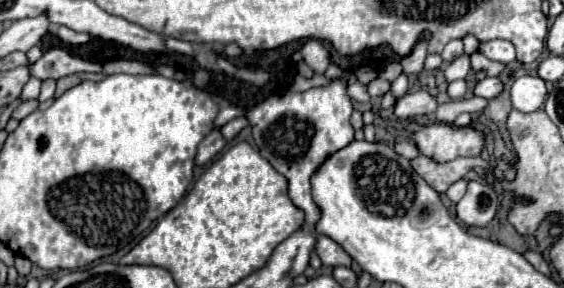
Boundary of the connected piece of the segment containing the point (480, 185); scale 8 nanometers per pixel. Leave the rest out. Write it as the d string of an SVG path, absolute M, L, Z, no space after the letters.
M469 181L465 197L457 203L457 217L469 227L487 227L497 211L499 199L485 181Z

